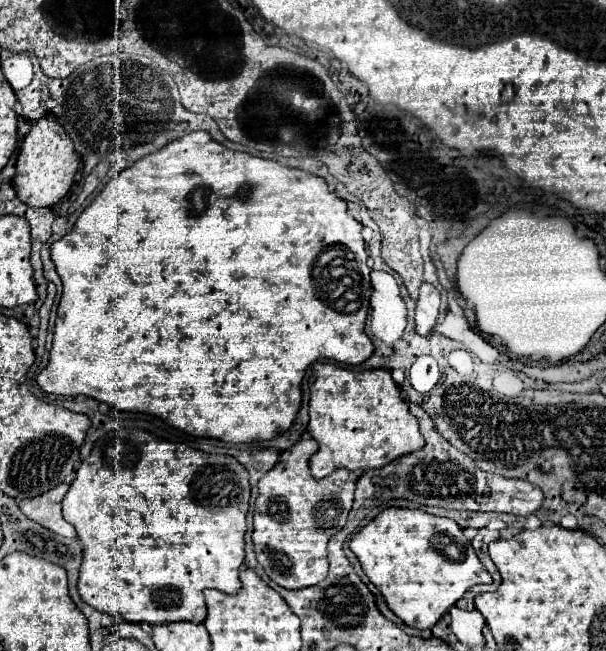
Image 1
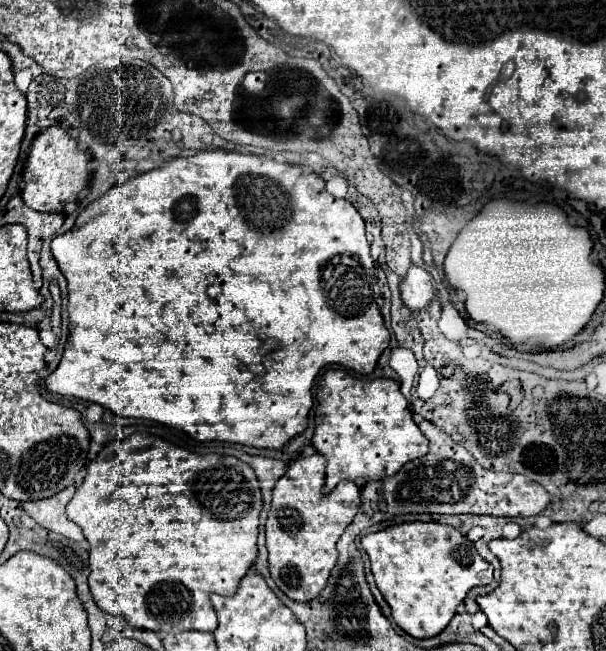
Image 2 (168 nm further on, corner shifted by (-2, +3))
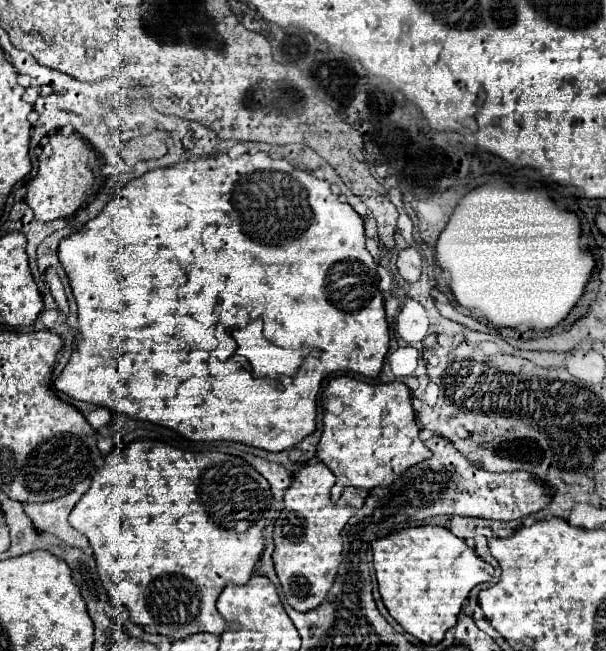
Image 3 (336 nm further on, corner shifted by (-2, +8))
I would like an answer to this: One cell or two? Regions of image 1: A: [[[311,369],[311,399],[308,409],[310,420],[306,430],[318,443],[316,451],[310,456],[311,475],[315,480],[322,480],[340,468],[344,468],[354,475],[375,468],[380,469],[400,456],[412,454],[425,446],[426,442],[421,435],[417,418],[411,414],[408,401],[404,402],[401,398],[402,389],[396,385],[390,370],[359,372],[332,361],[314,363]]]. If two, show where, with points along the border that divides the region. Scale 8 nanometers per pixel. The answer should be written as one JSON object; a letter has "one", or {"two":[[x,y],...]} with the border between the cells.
{"A":"one"}

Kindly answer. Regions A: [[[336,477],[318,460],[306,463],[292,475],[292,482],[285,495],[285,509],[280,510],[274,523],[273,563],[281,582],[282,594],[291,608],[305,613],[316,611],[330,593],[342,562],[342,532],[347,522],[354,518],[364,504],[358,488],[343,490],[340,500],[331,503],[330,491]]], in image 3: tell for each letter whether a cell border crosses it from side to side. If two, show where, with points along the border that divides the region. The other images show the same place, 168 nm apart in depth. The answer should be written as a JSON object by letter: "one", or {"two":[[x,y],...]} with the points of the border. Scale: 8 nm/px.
{"A":"one"}

